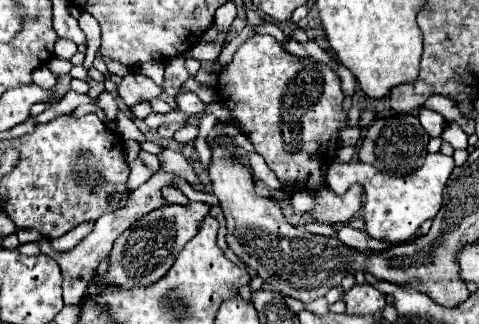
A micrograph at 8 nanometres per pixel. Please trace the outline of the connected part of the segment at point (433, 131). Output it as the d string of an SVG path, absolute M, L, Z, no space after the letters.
M421 108L419 120L421 120L423 128L427 130L427 134L429 134L431 138L441 136L443 126L445 126L445 118L443 118L441 114L437 114L437 112L433 112L433 110L427 110L427 108Z

